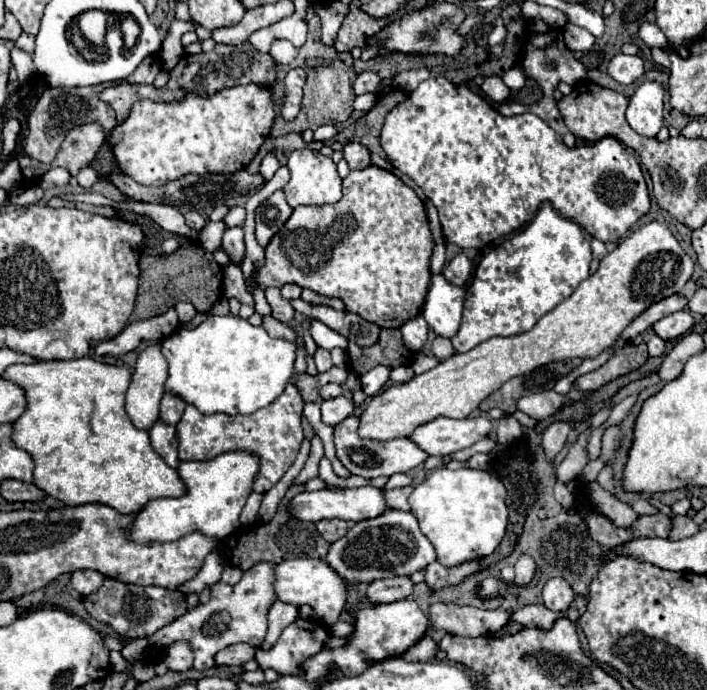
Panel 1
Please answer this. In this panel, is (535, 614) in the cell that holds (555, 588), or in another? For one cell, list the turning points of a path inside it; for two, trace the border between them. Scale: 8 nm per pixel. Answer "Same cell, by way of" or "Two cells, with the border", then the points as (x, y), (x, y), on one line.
Two cells, with the border (543, 604), (548, 609), (550, 609), (550, 611), (562, 613), (566, 612)

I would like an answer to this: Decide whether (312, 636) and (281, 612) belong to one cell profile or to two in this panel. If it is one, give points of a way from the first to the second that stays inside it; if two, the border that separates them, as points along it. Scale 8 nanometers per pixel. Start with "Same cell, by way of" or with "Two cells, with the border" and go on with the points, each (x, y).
Two cells, with the border (261, 646), (262, 649), (270, 649), (272, 645), (275, 645), (282, 631), (299, 618)

